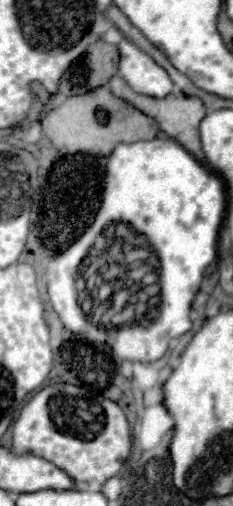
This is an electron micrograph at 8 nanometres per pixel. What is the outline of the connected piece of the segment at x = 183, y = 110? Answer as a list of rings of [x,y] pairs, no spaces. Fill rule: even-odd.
[[[114,75],[114,77],[110,79],[110,89],[112,89],[112,93],[114,93],[116,97],[128,101],[128,103],[134,105],[136,109],[140,109],[144,115],[156,119],[158,125],[160,125],[160,129],[162,129],[168,137],[176,139],[176,141],[178,141],[184,149],[188,149],[198,161],[204,161],[204,153],[202,153],[202,147],[200,147],[198,125],[200,125],[200,119],[204,119],[204,115],[206,115],[206,107],[204,107],[204,103],[202,103],[200,99],[190,97],[190,95],[184,95],[184,93],[170,93],[170,95],[164,97],[164,99],[140,95],[140,93],[136,93],[136,91],[132,91],[132,89],[128,87],[128,83],[124,83],[124,79],[118,77],[118,75]]]

